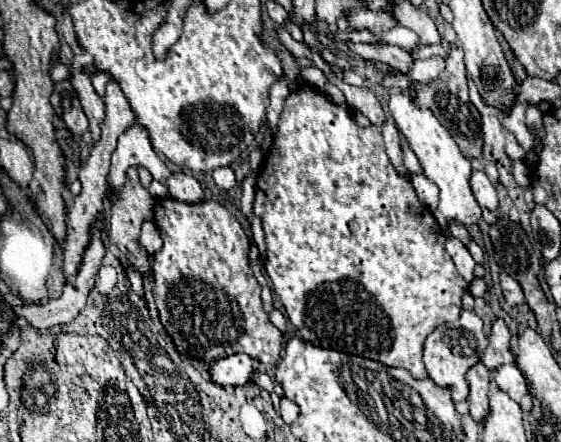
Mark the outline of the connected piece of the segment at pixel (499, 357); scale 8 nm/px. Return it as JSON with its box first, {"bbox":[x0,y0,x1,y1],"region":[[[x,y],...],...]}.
{"bbox":[483,319,515,369],"region":[[[495,319],[489,335],[489,345],[483,353],[483,363],[487,369],[497,369],[505,363],[515,363],[513,353],[509,351],[509,329],[503,319]]]}

